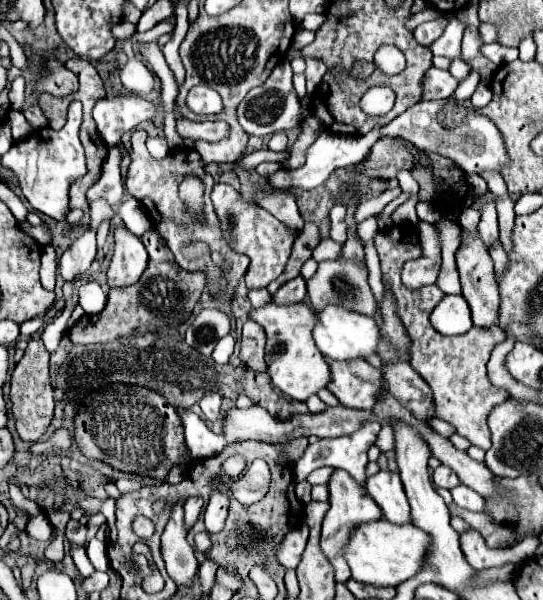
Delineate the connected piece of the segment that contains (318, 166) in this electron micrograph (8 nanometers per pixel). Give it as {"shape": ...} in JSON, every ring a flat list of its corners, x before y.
{"shape":[[323,131,317,141,307,149,307,163,301,167,301,169,295,169,295,171,285,171,281,169,279,173,271,175,271,187,273,189,315,189,319,185,323,185,327,181,327,177,339,169,339,167,349,167,349,165,357,165,361,163,367,153,369,153,369,147,375,143,377,139,371,137,371,133,367,135,333,135,329,131]]}

